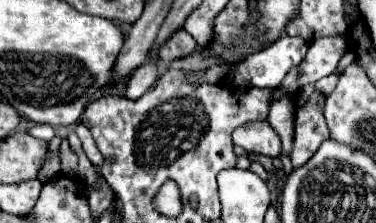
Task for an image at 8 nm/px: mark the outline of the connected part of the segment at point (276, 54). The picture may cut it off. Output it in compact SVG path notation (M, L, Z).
M282 35L270 47L248 55L236 63L236 69L228 73L230 81L238 89L246 87L270 87L276 89L286 77L290 67L298 65L308 51L308 41L302 37Z

